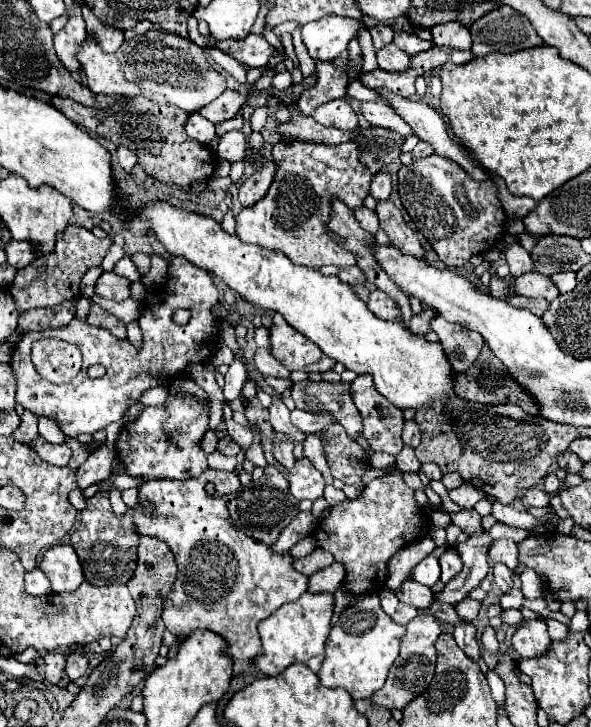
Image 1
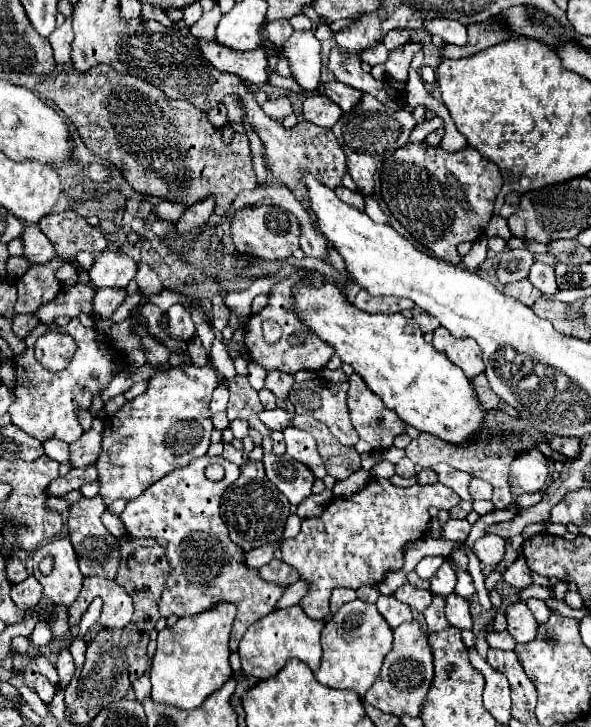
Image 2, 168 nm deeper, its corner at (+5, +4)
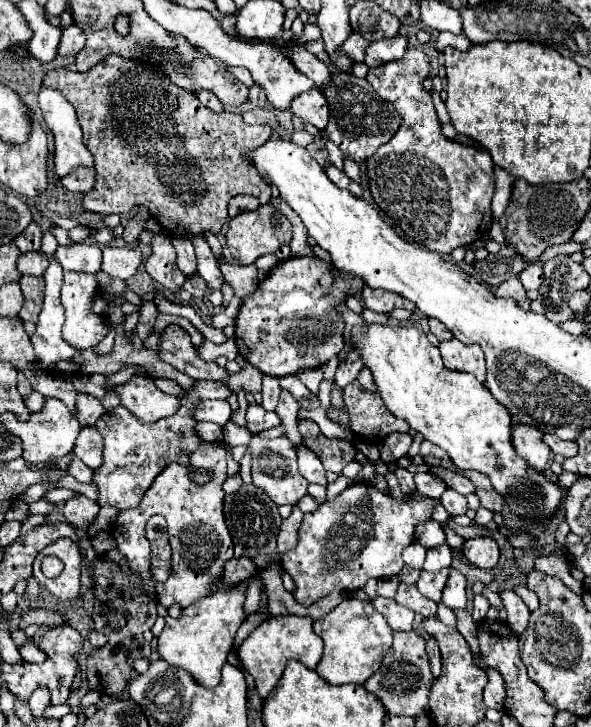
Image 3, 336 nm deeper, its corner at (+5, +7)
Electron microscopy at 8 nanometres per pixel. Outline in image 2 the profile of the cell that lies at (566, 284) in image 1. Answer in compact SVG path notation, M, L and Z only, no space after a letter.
M534 262L532 268L530 268L530 276L528 278L548 298L560 292L560 286L556 284L554 266L548 266L548 264L542 264L542 262Z

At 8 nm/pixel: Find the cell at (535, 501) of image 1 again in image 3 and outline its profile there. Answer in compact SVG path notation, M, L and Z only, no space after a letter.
M520 423L512 431L512 443L516 447L516 453L520 453L520 457L524 457L538 471L544 471L550 449L542 441L542 431Z

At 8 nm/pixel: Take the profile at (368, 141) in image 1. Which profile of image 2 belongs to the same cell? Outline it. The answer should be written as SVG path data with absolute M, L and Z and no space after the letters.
M364 94L362 102L350 112L344 112L342 118L334 124L332 132L336 134L336 140L342 144L342 150L346 152L348 174L352 176L364 198L374 198L374 172L378 164L384 160L384 154L392 154L396 148L402 148L408 142L408 136L414 126L416 122L410 112L392 110L390 106L378 102L370 94Z

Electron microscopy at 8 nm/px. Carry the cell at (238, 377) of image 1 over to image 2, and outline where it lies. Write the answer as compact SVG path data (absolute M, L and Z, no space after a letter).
M222 380L222 384L218 384L218 388L214 390L214 396L212 396L212 402L210 402L212 414L226 410L226 404L228 404L228 384L226 384L226 380Z

